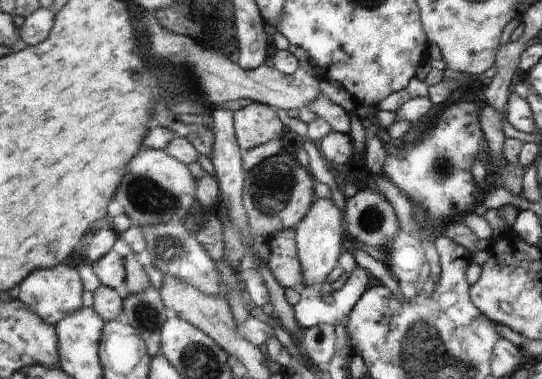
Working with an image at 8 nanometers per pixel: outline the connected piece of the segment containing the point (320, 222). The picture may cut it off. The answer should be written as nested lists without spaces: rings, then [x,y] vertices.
[[[316,199],[306,217],[294,228],[299,261],[303,269],[302,285],[320,284],[336,268],[342,248],[342,212],[332,204],[332,199]]]

